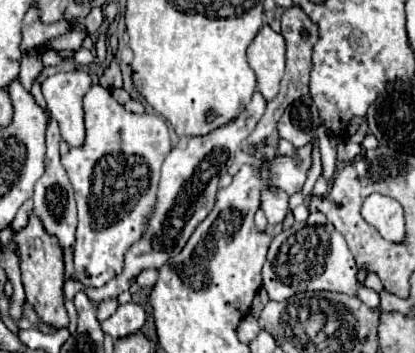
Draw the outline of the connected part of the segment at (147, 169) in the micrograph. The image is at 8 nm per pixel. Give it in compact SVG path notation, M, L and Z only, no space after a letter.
M91 85L89 93L83 99L85 107L85 145L81 149L69 149L69 153L61 159L69 181L75 189L75 201L79 211L79 225L77 225L77 241L75 241L75 275L83 287L103 287L109 279L121 273L121 261L129 245L141 237L145 231L145 217L153 211L157 201L157 181L159 169L167 153L171 151L171 139L167 123L157 115L135 115L125 111L119 105L111 91L103 89L101 85Z

